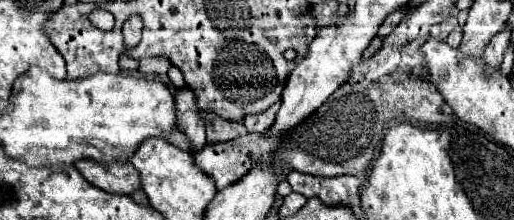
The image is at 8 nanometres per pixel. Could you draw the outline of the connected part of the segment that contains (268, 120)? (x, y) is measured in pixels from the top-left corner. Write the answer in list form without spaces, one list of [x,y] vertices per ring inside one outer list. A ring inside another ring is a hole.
[[[276,101],[276,103],[274,103],[268,111],[264,111],[264,113],[246,117],[246,121],[244,121],[246,131],[248,131],[248,133],[266,133],[266,131],[274,125],[274,121],[276,121],[278,109],[280,109],[280,101]]]

